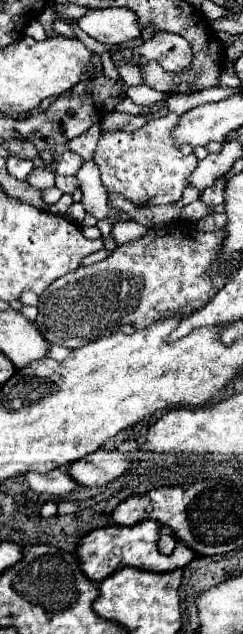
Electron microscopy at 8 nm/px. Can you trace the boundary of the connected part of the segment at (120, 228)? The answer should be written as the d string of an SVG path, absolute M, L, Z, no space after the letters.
M135 222L116 223L112 229L111 235L118 245L136 240L147 232L148 228Z

